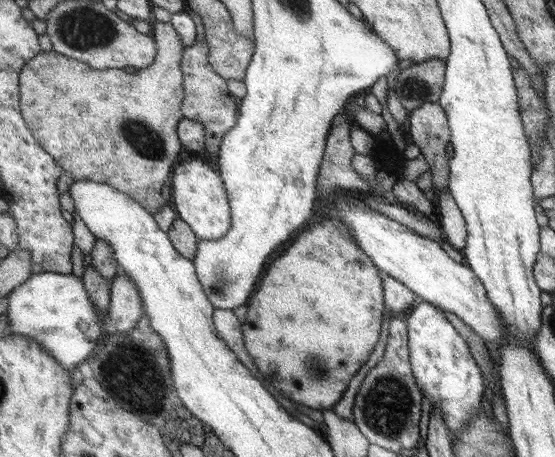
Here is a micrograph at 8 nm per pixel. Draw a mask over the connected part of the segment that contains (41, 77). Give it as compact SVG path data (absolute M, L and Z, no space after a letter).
M158 21L155 25L154 38L156 39L156 49L158 50L158 56L154 62L146 68L140 69L136 73L126 72L124 69L108 69L108 70L96 70L95 67L88 66L87 63L78 62L74 58L68 58L63 54L58 54L54 49L46 50L43 53L38 53L31 61L28 61L23 66L22 72L19 74L19 85L22 91L22 113L23 118L27 121L27 127L30 128L31 134L34 135L40 146L43 146L44 150L47 150L48 154L59 162L61 167L64 167L65 172L72 176L74 180L86 179L89 181L96 181L99 183L108 183L110 186L115 187L116 190L123 191L124 194L131 195L136 202L141 203L144 207L147 207L152 214L156 214L161 208L164 208L166 202L162 198L162 186L166 184L166 180L170 178L172 174L172 166L178 164L178 158L180 158L180 152L182 152L181 139L178 134L178 125L180 120L184 118L183 104L184 104L184 74L182 74L183 60L182 50L187 47L182 44L182 38L180 34L176 32L176 29L169 22Z

